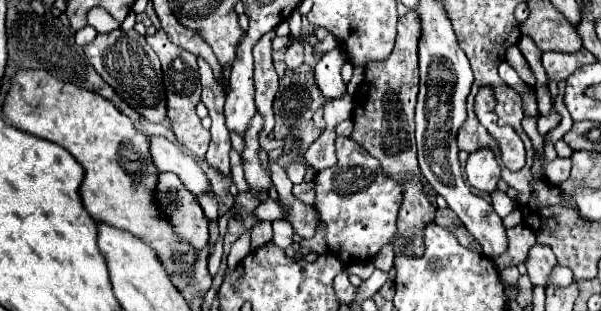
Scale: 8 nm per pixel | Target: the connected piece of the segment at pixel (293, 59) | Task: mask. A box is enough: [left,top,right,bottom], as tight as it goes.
[285,40,303,68]

